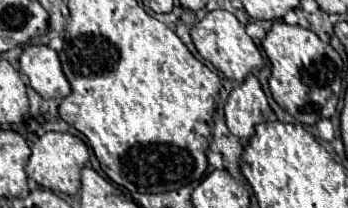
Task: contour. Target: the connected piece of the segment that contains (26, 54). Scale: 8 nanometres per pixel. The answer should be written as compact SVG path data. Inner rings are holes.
M44 44L22 50L20 72L30 78L30 86L42 98L64 98L70 94L70 84L62 72L58 54Z

